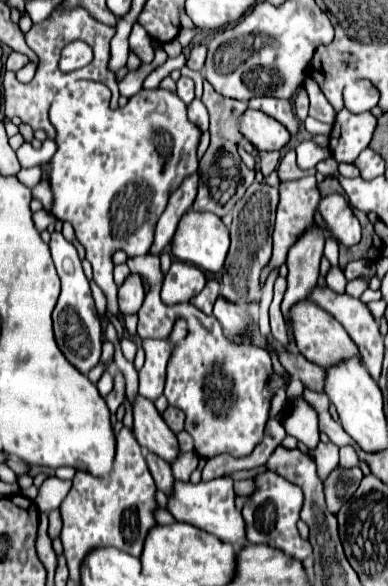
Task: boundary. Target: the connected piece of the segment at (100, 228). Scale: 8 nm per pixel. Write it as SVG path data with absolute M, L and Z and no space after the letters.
M92 80L70 82L56 94L50 108L50 122L58 132L58 150L52 158L50 184L54 192L52 214L58 220L72 222L76 240L84 246L86 260L94 268L94 282L102 288L108 300L108 310L117 317L118 286L112 278L112 254L118 248L122 248L128 256L148 254L154 238L154 226L168 204L170 194L180 186L180 182L184 182L184 178L188 178L188 174L198 170L196 148L200 144L202 130L188 122L186 104L180 98L174 98L168 90L140 90L120 110L111 110L110 99L109 88Z

